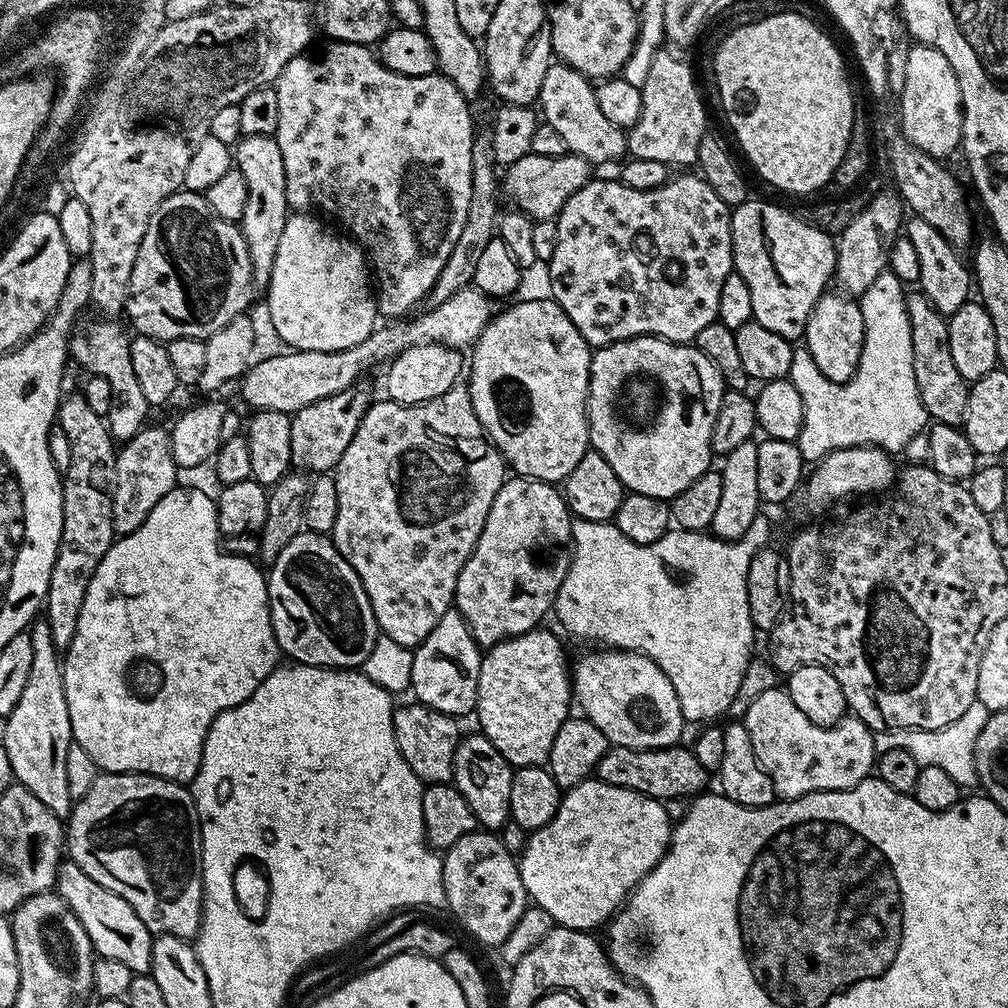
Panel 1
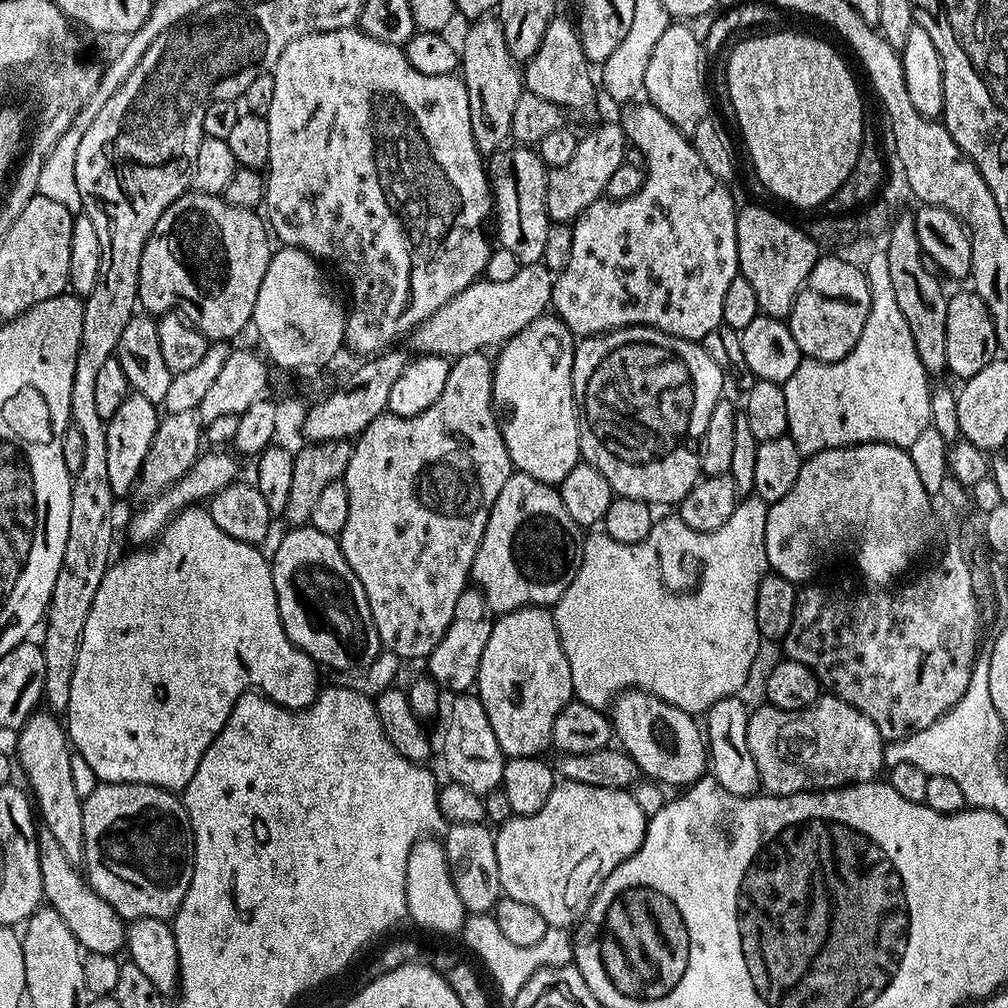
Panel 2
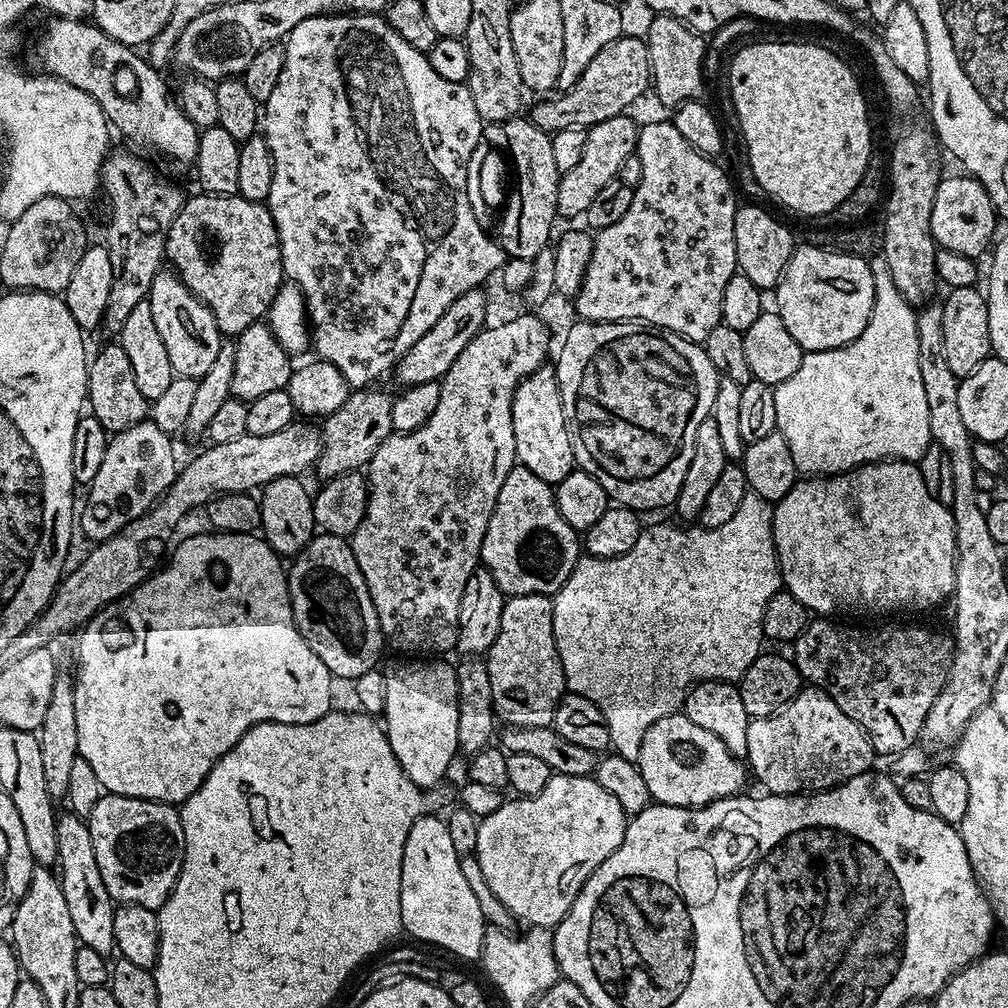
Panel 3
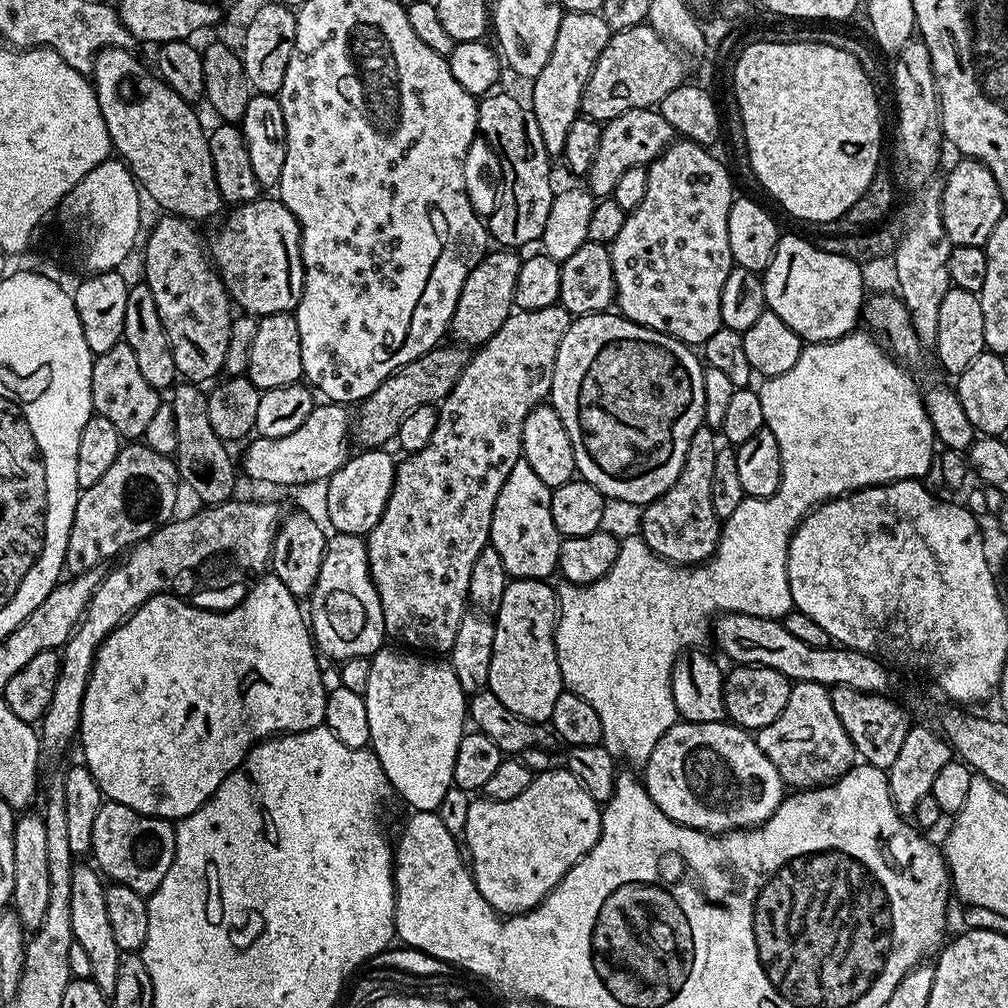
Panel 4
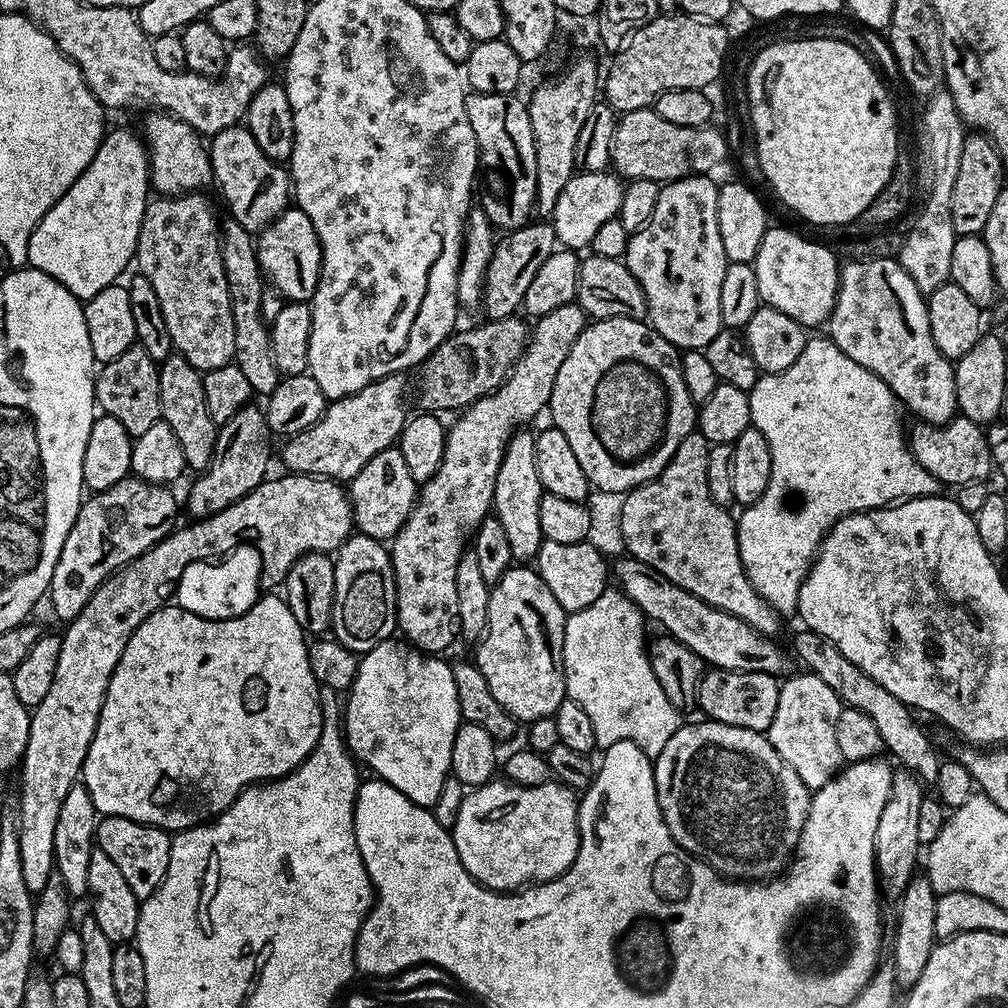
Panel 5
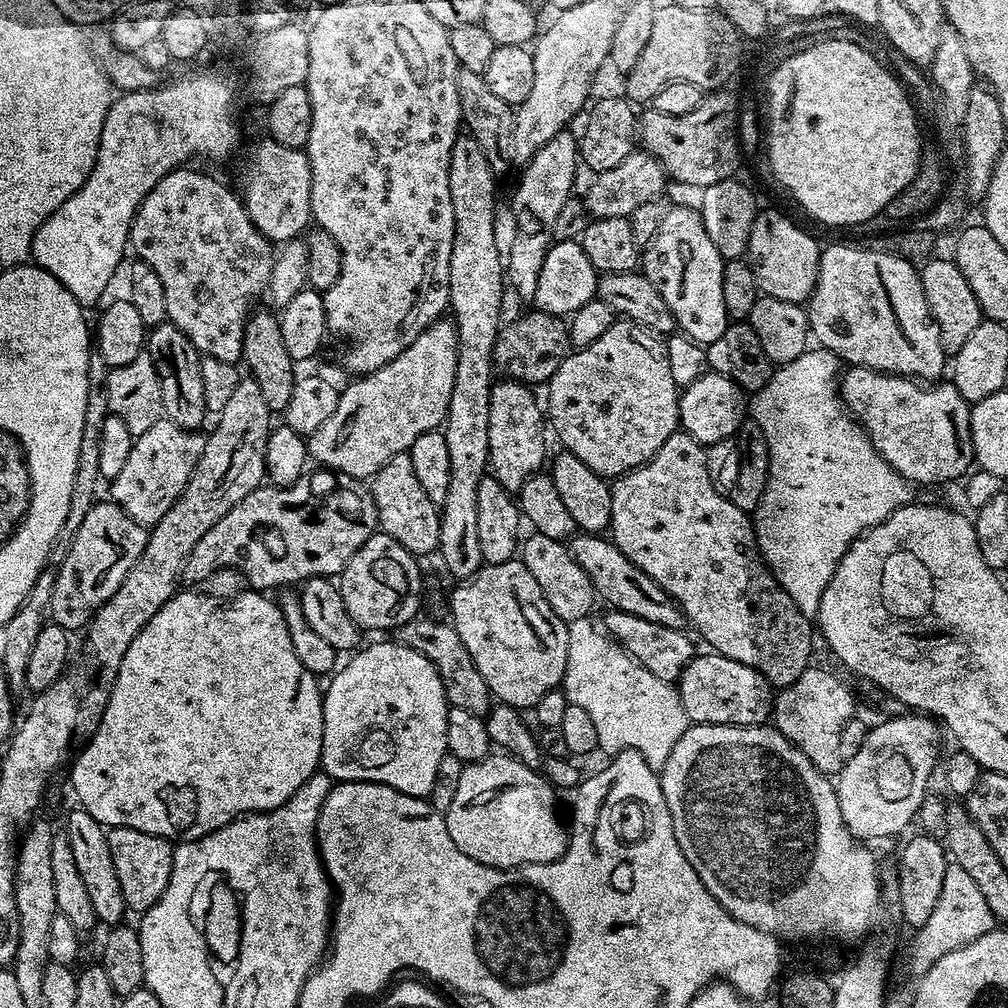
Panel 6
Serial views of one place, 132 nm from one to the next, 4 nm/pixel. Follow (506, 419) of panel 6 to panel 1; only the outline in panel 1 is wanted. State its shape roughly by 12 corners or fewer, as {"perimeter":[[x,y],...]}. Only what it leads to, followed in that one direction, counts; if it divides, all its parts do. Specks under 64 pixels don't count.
{"perimeter":[[505,479],[454,601],[481,649],[537,627],[572,561],[561,489]]}

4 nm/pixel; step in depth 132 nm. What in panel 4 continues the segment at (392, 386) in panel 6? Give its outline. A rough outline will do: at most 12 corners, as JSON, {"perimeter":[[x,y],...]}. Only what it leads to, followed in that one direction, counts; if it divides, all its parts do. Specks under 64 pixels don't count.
{"perimeter":[[317,403],[283,438],[247,441],[260,484],[316,484],[350,455],[350,412]]}

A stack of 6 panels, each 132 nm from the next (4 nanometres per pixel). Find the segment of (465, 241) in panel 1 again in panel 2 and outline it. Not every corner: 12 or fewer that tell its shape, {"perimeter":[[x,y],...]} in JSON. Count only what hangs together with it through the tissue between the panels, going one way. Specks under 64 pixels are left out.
{"perimeter":[[495,15],[467,27],[458,72],[481,154],[509,143],[522,72]]}

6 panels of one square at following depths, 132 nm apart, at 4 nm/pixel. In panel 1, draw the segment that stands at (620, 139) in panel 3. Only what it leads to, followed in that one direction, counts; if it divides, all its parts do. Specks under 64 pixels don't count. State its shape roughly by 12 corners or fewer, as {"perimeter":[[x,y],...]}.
{"perimeter":[[529,152],[502,188],[533,221],[560,215],[590,179],[580,156]]}

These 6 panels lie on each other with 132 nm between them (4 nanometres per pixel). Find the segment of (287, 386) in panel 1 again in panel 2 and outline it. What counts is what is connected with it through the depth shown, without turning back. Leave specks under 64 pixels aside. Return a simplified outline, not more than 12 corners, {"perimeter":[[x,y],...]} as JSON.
{"perimeter":[[554,276],[466,286],[410,333],[417,355],[495,349],[549,311]]}

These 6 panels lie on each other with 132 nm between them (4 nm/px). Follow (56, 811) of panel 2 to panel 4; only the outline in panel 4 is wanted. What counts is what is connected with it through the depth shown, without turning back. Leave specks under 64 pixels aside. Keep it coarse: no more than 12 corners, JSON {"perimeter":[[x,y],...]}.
{"perimeter":[[70,874],[72,939],[91,979],[111,994],[121,950],[106,915],[105,877]]}

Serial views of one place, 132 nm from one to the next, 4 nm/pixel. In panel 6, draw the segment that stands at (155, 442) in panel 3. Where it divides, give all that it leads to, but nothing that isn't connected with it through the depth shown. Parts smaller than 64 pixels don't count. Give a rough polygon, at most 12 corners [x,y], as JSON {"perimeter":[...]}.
{"perimeter":[[93,503],[56,568],[50,620],[87,629],[149,529]]}

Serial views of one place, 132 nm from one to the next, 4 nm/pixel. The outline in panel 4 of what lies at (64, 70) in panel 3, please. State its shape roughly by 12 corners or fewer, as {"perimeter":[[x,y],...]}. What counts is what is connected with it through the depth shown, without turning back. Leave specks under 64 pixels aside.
{"perimeter":[[128,48],[90,73],[115,155],[160,210],[219,217],[208,132]]}

